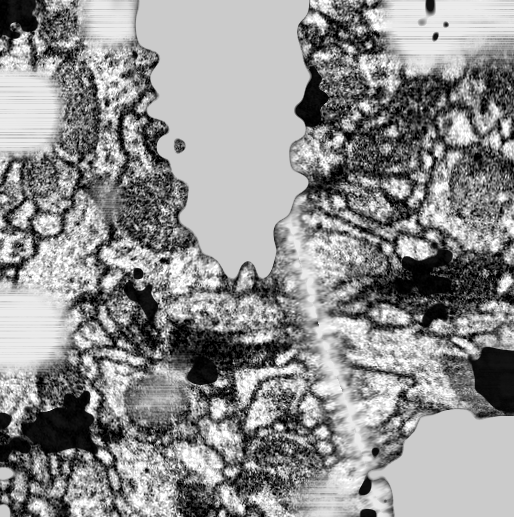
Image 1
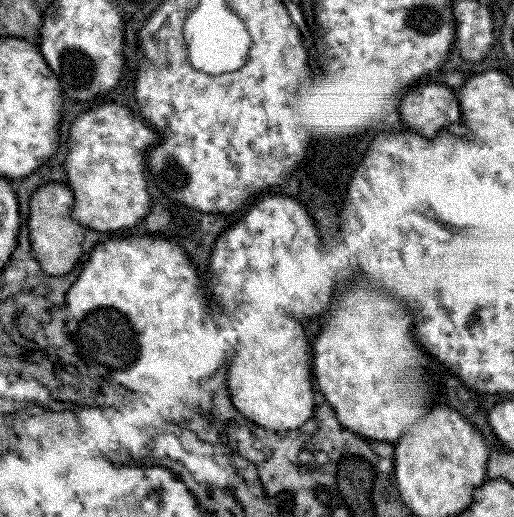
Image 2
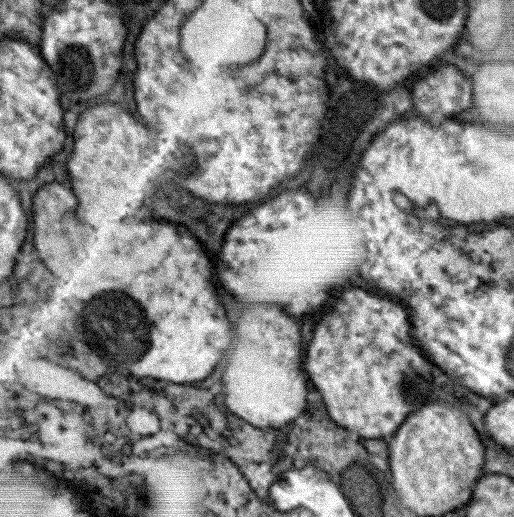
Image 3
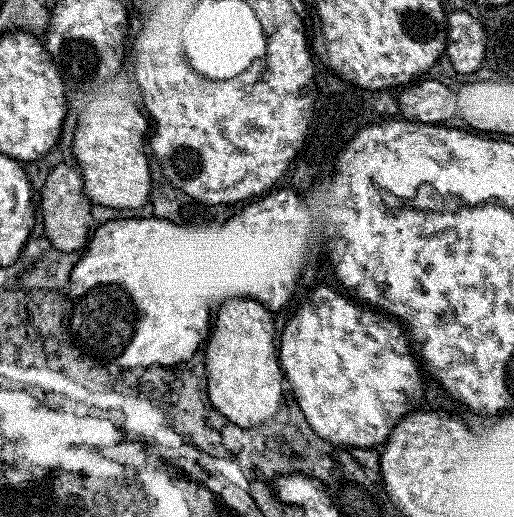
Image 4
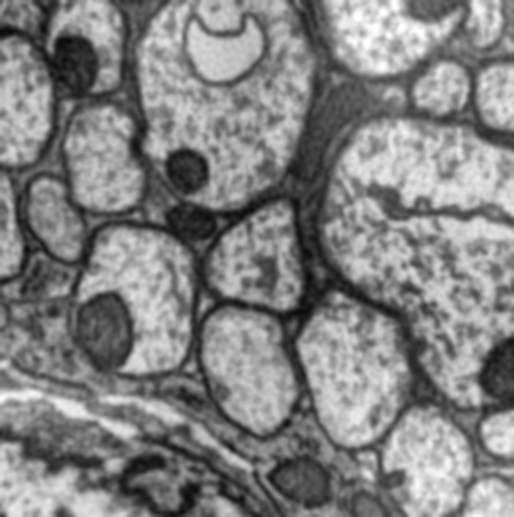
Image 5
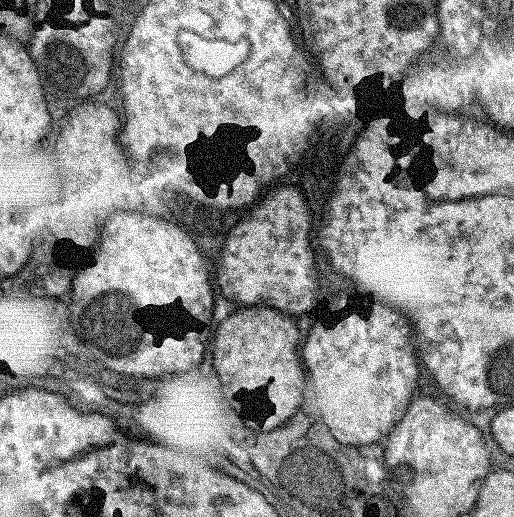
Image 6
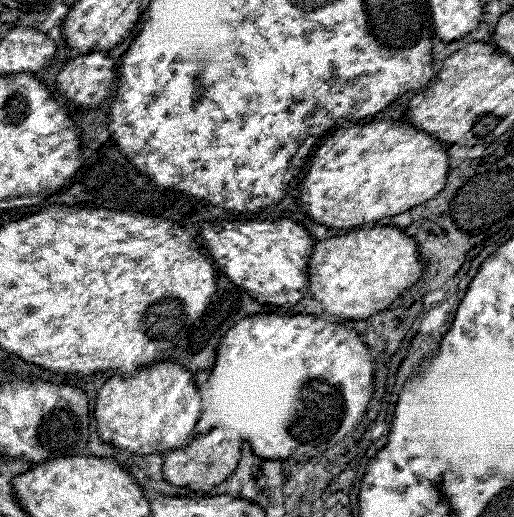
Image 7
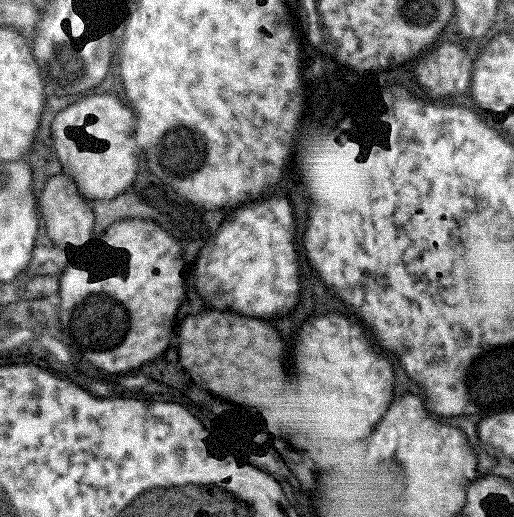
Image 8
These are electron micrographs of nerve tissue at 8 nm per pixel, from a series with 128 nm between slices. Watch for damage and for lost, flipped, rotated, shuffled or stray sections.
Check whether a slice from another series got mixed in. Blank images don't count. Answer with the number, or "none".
1

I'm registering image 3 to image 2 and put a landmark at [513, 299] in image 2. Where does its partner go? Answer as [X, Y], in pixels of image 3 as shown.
[510, 297]

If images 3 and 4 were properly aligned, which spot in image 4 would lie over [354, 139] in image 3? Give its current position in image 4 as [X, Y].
[343, 137]

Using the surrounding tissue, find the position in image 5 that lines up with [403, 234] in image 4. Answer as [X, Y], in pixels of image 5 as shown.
[401, 247]

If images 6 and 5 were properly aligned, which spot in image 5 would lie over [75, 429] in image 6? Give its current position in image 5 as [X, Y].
[61, 437]

